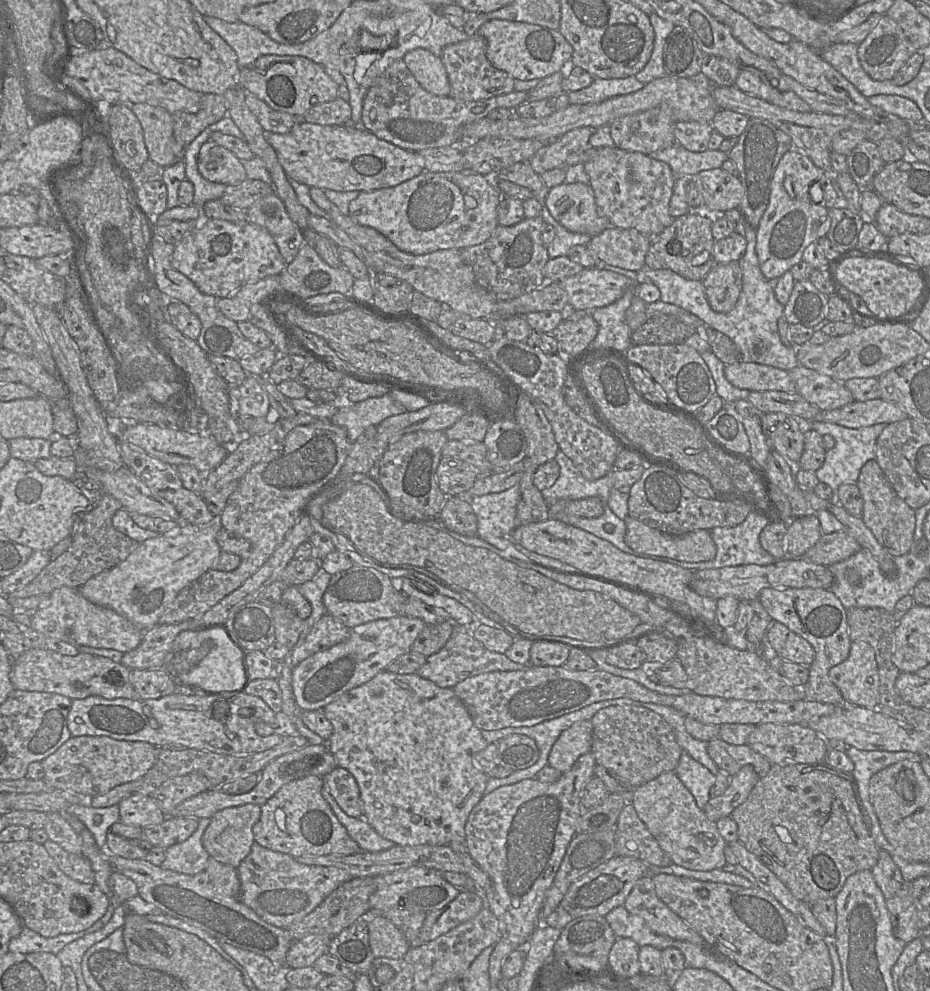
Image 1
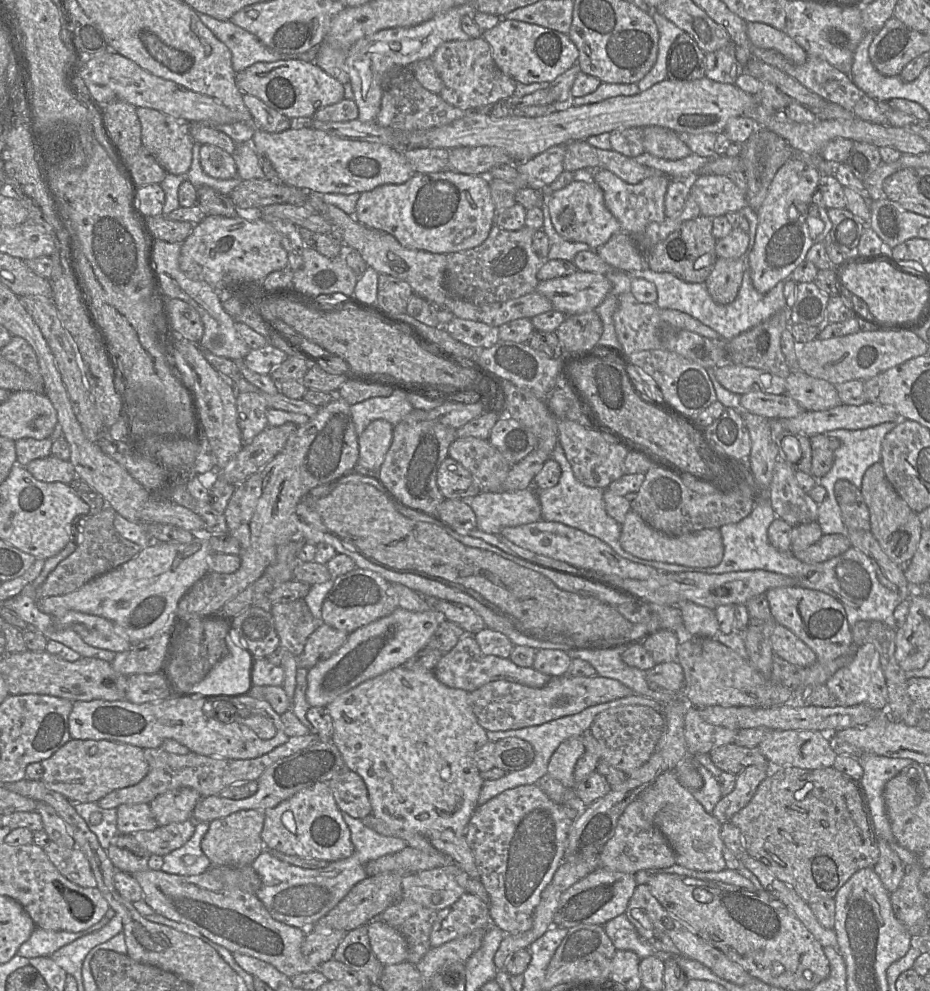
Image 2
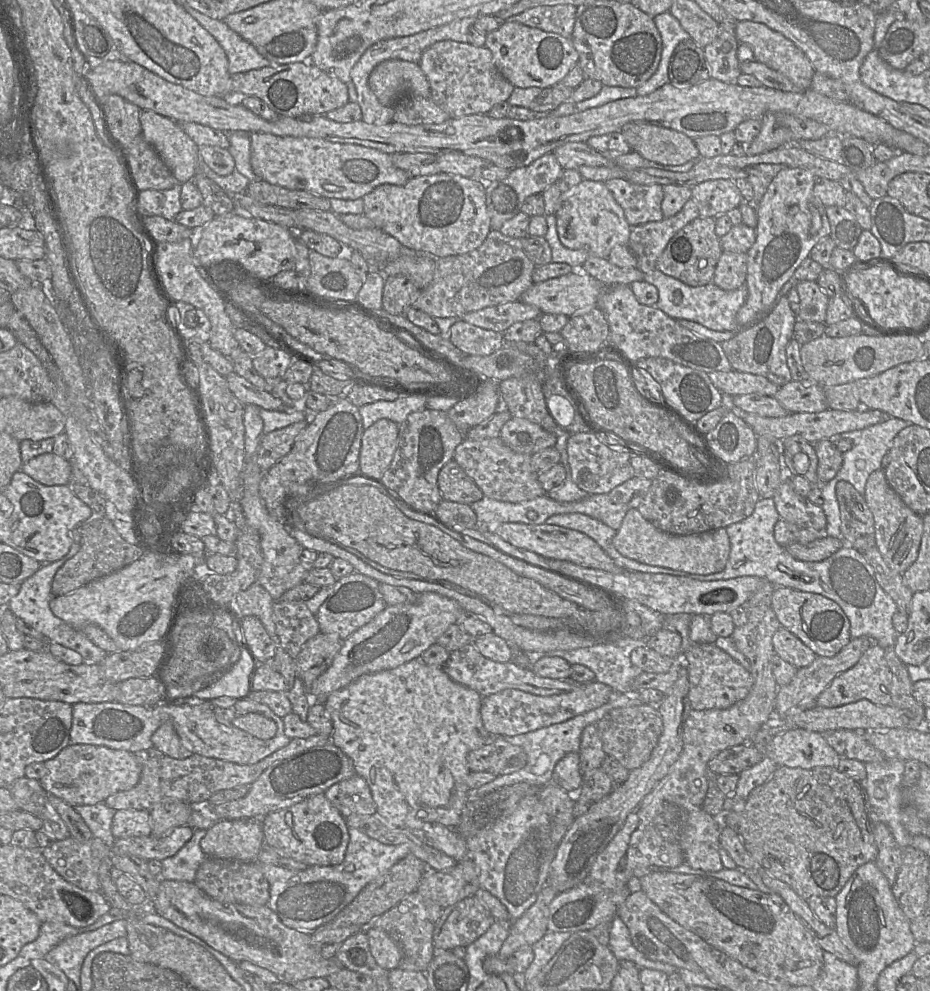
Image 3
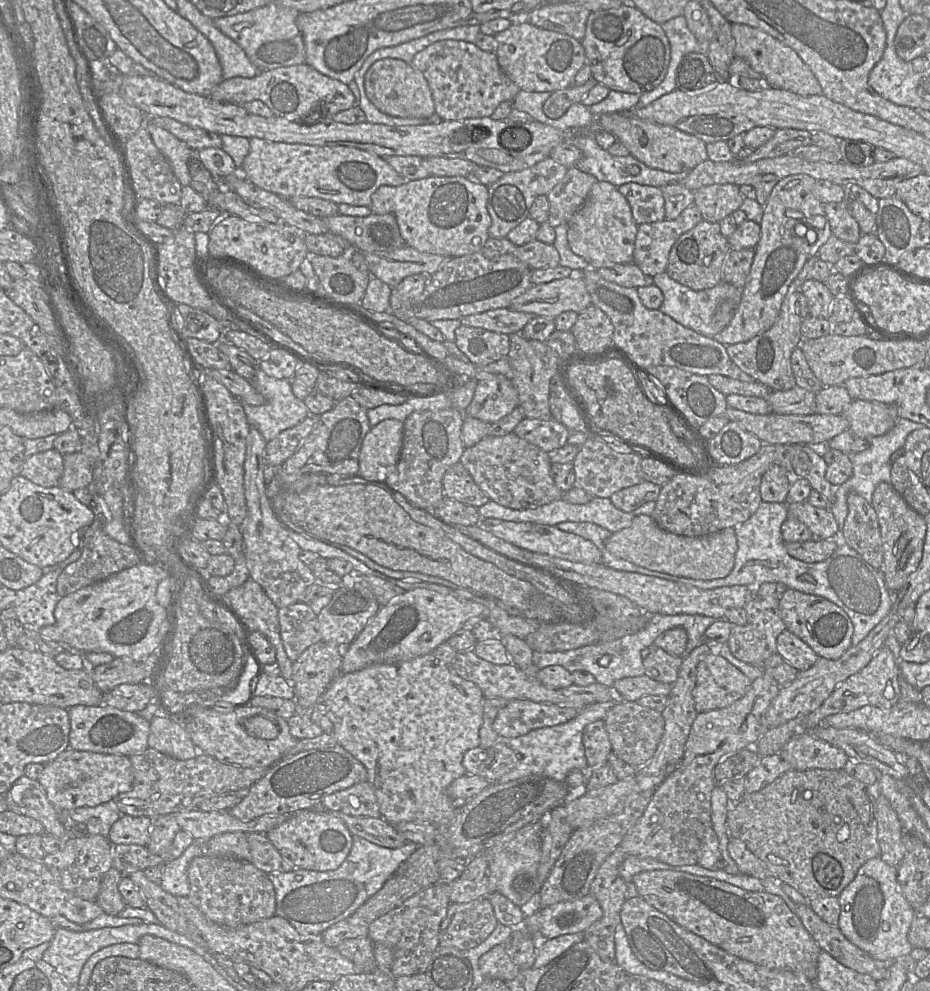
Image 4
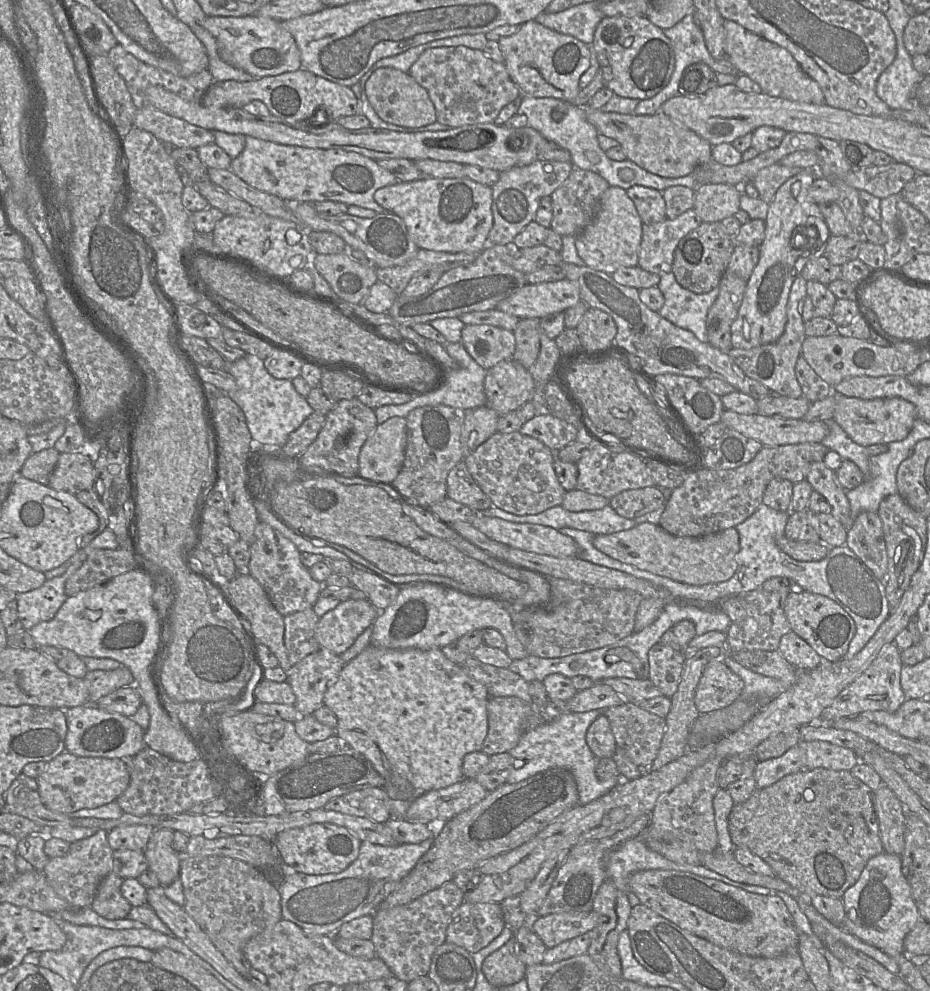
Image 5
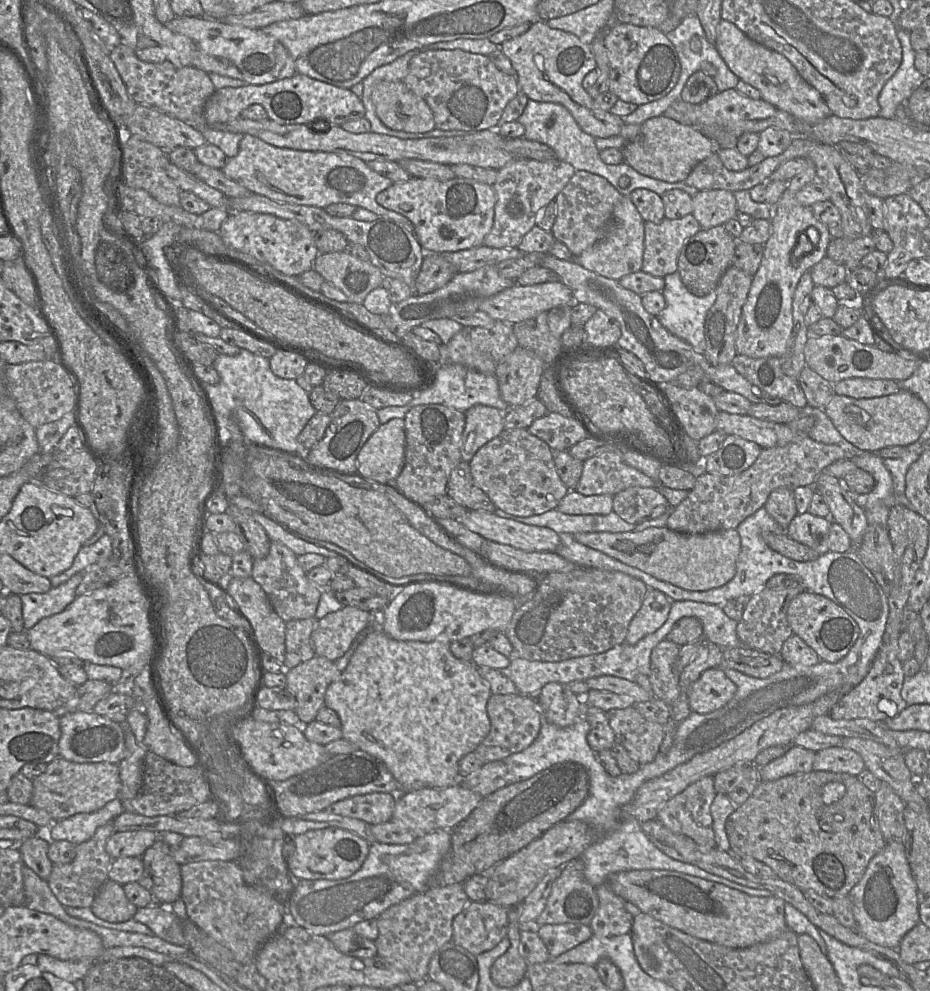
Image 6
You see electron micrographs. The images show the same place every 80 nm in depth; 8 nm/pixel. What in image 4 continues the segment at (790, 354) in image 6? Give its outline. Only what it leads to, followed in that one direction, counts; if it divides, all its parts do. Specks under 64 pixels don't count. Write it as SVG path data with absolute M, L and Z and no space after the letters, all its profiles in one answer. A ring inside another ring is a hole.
M795 278L788 287L777 320L768 330L748 341L726 345L726 351L731 360L742 371L768 386L771 390L784 391L796 386L791 368L791 354L802 343L800 332L802 318L796 313L799 291L801 291L801 284Z

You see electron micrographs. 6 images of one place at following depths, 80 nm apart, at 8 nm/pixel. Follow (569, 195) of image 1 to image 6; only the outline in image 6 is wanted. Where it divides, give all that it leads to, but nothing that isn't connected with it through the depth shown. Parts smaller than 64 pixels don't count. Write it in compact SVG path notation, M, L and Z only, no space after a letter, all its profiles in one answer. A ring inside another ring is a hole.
M627 195L614 206L611 222L605 236L583 251L577 262L585 269L618 281L625 275L642 269L644 253L644 220Z

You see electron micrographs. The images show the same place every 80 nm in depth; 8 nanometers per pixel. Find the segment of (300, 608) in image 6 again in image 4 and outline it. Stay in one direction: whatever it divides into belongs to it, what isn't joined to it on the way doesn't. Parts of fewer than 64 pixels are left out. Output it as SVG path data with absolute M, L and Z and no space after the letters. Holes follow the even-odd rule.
M250 426L246 439L244 461L244 491L247 515L240 526L240 530L243 536L244 555L250 578L263 588L277 608L282 608L299 602L305 589L316 582L316 577L310 567L299 559L301 548L288 535L287 529L273 511L271 500L267 497L266 443L267 441L260 431Z

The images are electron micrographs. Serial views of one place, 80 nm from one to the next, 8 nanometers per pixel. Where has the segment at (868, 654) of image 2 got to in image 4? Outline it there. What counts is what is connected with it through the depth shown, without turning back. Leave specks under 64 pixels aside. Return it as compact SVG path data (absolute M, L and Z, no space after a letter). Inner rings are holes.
M882 647L864 668L839 684L818 709L805 717L805 730L821 725L830 715L850 712L866 705L891 708L901 700L899 674L898 658L888 648Z

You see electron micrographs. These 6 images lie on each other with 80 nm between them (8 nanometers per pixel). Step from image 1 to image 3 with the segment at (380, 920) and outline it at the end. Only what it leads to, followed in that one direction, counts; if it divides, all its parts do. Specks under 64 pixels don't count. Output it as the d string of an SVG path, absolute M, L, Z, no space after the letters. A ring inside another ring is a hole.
M367 926L365 931L369 939L370 951L376 962L388 971L397 968L403 952L396 940L379 928Z

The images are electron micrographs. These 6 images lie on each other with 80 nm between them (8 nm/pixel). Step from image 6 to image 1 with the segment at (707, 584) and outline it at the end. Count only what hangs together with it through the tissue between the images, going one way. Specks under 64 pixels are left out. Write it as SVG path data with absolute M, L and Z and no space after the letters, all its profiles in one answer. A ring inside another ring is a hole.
M629 515L625 543L640 554L672 558L683 562L705 562L715 558L716 546L709 530L670 535L652 528Z

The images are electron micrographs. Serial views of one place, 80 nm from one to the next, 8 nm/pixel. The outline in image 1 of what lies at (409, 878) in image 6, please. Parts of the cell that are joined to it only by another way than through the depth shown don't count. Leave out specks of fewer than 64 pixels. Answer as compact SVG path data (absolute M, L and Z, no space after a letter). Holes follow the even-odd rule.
M325 781L322 796L329 803L340 823L346 828L349 836L359 845L361 851L381 852L395 846L394 842L379 835L363 817L348 816L329 793ZM256 842L236 869L242 902L264 921L284 929L311 913L330 893L354 878L344 869L302 864L288 854L270 850Z

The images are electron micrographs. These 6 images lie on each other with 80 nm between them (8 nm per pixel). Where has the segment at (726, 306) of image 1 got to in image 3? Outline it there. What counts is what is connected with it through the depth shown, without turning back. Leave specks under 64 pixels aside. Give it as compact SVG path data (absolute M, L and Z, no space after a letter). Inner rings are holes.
M723 252L716 265L713 281L723 290L735 290L746 283L747 253Z

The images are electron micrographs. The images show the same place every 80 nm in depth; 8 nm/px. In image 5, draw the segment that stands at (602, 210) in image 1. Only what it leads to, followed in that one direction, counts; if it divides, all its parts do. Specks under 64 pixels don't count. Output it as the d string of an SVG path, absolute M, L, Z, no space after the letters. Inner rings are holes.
M634 185L625 191L635 204L643 224L657 223L666 219L666 204L662 192L640 185Z

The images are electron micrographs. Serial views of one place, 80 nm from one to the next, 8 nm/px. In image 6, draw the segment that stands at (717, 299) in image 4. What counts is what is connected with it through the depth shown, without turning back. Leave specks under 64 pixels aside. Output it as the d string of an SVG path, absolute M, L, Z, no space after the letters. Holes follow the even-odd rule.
M679 273L666 275L662 294L666 306L657 315L662 326L671 334L689 343L698 353L704 353L705 319L708 310L717 298L716 289L705 296L696 296L688 291Z

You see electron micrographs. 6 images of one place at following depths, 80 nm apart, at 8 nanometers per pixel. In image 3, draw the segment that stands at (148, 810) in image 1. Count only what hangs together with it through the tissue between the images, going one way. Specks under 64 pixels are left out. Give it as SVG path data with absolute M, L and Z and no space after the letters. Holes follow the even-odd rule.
M117 810L111 827L115 839L151 835L151 815L146 810Z

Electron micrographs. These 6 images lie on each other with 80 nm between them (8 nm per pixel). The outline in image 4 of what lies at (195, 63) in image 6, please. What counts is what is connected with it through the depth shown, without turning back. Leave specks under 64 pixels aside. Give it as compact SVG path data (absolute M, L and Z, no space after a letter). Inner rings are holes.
M269 3L247 12L215 18L214 24L242 47L254 65L260 70L269 70L305 62L305 44L296 23L298 15L295 9Z

